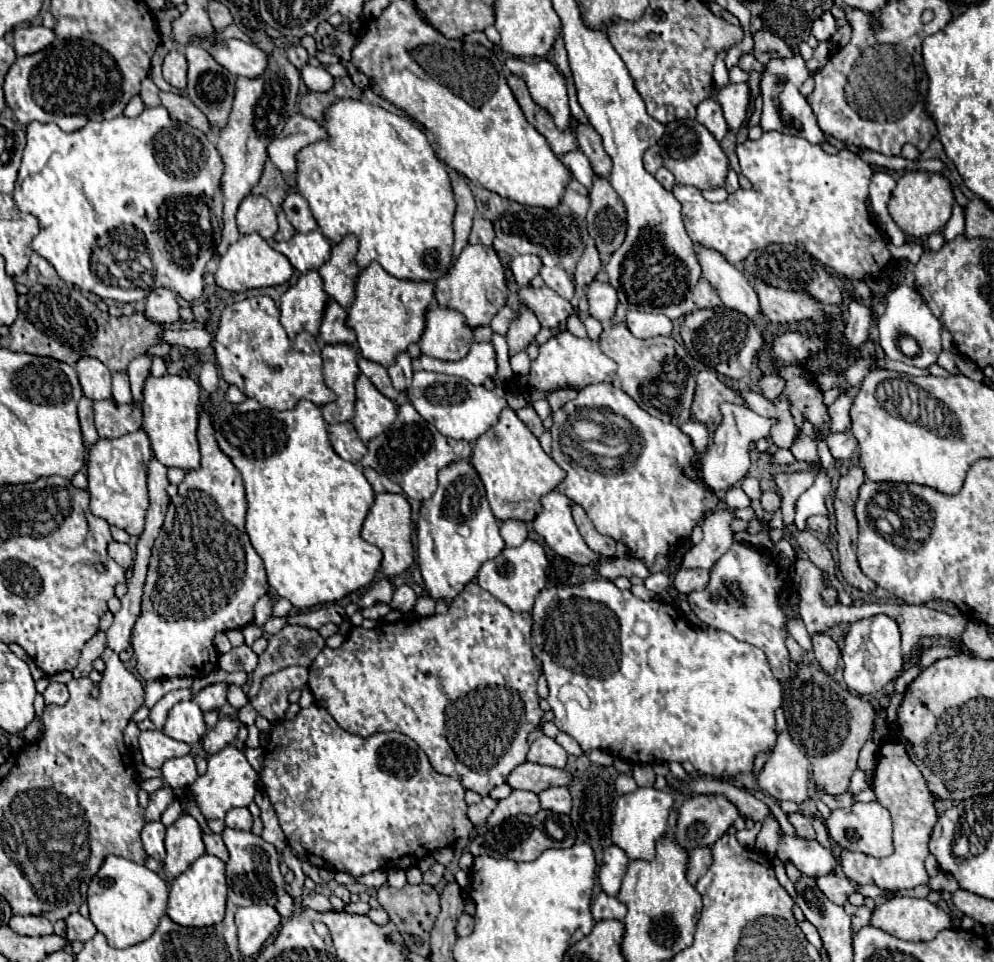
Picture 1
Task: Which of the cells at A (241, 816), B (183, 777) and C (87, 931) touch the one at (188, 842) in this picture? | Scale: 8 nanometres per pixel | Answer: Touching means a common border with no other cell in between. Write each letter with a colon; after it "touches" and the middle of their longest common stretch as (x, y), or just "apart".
A: apart
B: apart
C: apart

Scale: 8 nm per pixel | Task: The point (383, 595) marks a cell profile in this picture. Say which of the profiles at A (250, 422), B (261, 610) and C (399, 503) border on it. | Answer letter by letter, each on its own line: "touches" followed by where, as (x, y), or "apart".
A: touches (367, 587)
B: apart
C: touches (387, 577)

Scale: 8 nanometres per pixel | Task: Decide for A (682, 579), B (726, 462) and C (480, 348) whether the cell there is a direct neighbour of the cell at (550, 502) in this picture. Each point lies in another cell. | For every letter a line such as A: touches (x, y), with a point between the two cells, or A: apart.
A: apart
B: apart
C: apart

